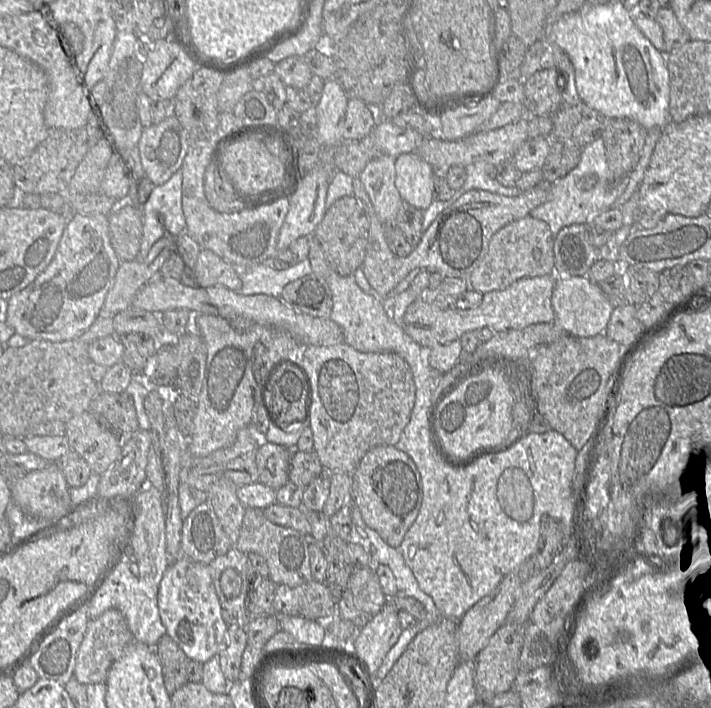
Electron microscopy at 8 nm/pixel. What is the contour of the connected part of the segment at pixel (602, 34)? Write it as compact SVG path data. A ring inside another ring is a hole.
M622 1L584 4L579 10L565 14L552 25L545 26L546 43L556 43L569 56L575 70L579 97L589 107L607 118L630 118L646 129L663 128L670 120L670 81L666 53L657 50L636 26L631 12Z

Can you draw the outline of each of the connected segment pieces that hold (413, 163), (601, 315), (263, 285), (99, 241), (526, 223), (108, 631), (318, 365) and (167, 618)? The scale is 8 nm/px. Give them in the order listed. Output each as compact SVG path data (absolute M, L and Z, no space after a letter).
M412 152L396 157L395 169L395 185L402 200L422 211L426 210L434 200L434 168Z
M587 276L556 277L551 303L557 326L567 334L584 338L604 334L614 308L598 285Z
M308 258L286 270L277 270L272 264L263 263L235 270L243 282L238 293L242 295L267 294L274 297L280 297L288 283L312 273Z
M71 215L50 264L29 286L9 298L5 322L29 340L77 338L99 316L119 264L110 242L108 215Z
M530 215L514 221L491 238L488 251L469 275L469 288L482 294L503 290L521 278L554 275L554 239L547 223Z
M108 609L97 618L90 619L78 649L73 676L84 685L105 682L112 664L122 656L125 648L133 641L133 635L119 610Z
M343 342L331 346L308 346L302 351L301 363L308 373L312 389L312 406L308 425L311 427L313 432L314 451L318 455L324 471L329 473L344 472L347 474L353 474L362 457L371 448L378 445L395 446L398 443L402 431L410 420L411 413L415 404L416 393L411 369L408 363L401 356L393 352L363 353Z
M185 556L173 559L158 588L158 612L166 634L190 660L205 663L222 648L228 625L222 618L221 606L209 566Z

